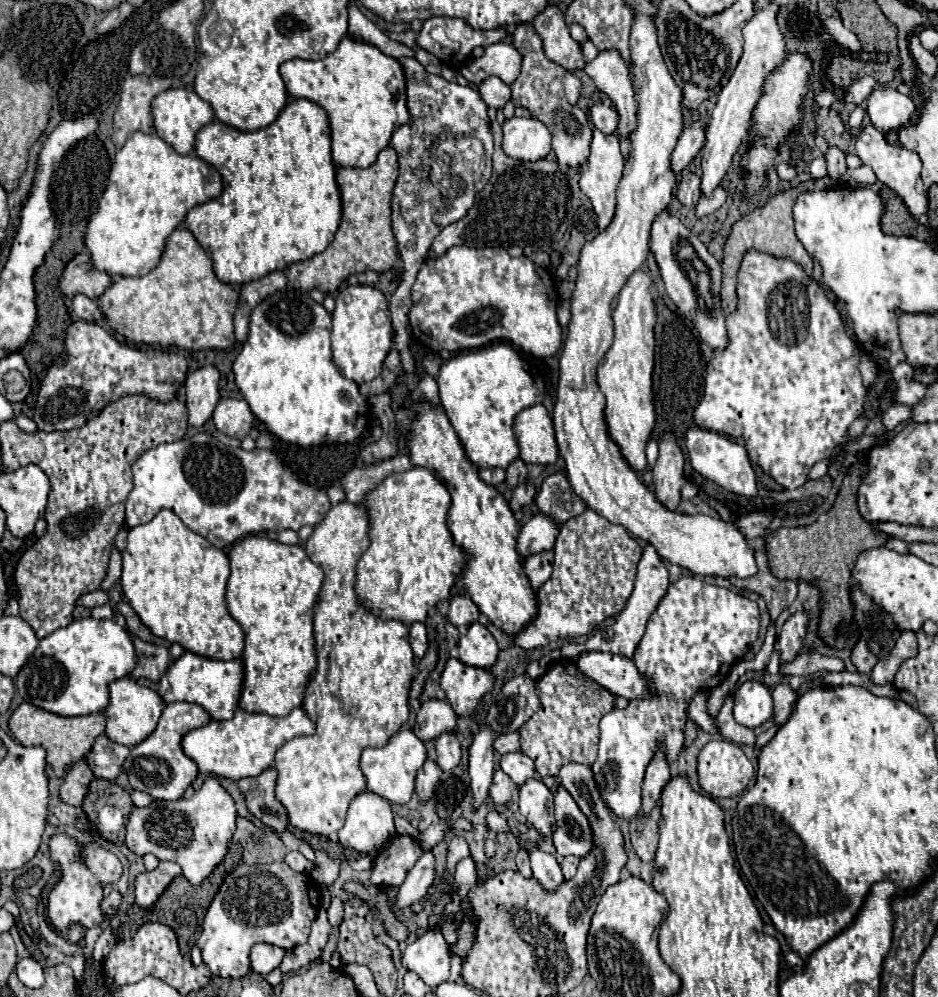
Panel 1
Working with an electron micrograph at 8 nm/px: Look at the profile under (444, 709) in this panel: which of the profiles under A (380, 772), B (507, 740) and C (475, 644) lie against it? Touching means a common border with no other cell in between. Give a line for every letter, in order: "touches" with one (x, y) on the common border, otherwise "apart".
A: touches (417, 735)
B: apart
C: apart

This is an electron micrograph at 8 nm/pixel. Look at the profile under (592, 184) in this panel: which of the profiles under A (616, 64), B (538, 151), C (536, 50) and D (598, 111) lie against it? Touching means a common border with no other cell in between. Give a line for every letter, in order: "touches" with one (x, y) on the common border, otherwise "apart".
A: touches (620, 146)
B: apart
C: touches (590, 147)
D: touches (603, 131)

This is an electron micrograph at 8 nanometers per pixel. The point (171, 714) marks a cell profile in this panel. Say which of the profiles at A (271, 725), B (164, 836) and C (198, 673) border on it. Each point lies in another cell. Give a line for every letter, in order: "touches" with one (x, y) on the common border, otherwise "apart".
A: touches (183, 748)
B: touches (169, 800)
C: touches (193, 703)

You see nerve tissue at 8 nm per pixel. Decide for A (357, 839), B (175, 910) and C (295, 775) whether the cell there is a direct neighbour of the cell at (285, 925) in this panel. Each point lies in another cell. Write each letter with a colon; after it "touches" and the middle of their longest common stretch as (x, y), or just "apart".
A: apart
B: touches (207, 908)
C: apart

